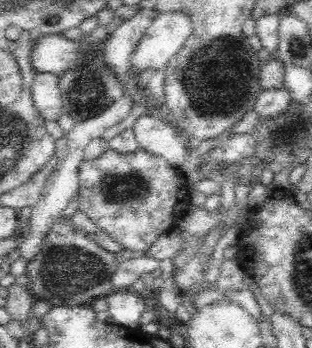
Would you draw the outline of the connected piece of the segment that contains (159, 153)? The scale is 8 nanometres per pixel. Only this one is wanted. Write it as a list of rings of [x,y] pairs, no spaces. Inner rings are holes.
[[[142,114],[136,119],[131,131],[134,133],[138,150],[142,149],[151,156],[166,161],[173,168],[180,167],[187,159],[183,136],[188,136],[161,119]]]

